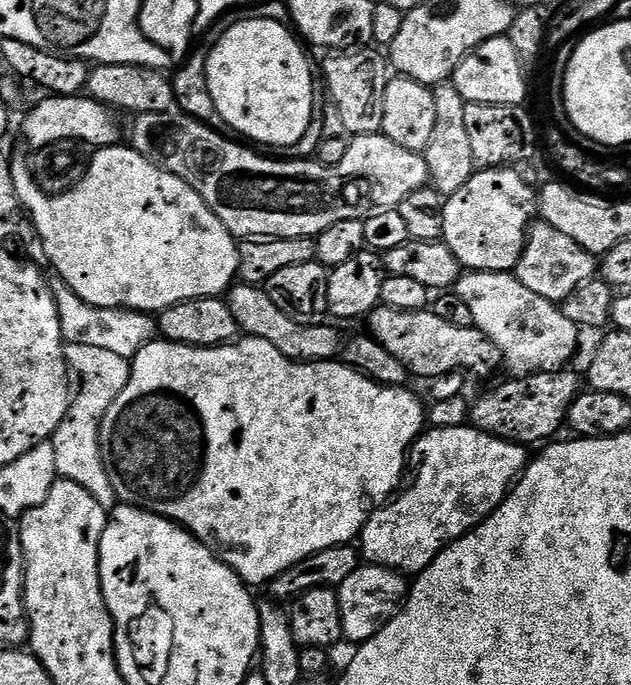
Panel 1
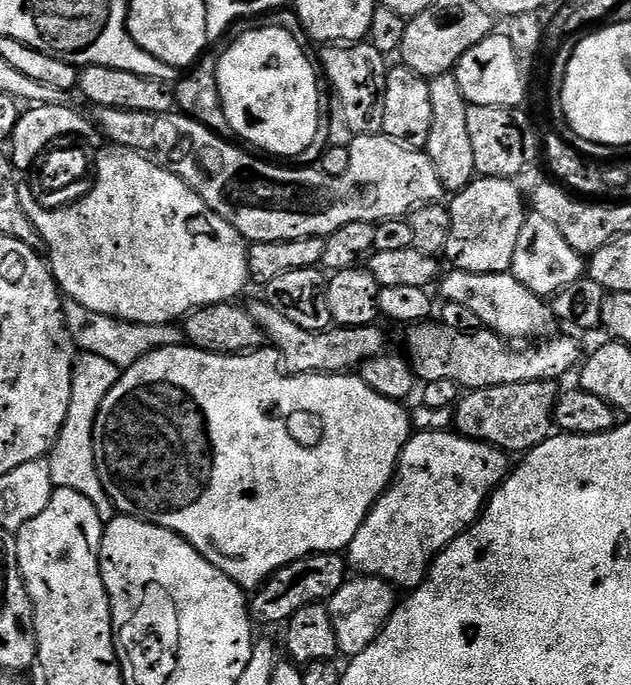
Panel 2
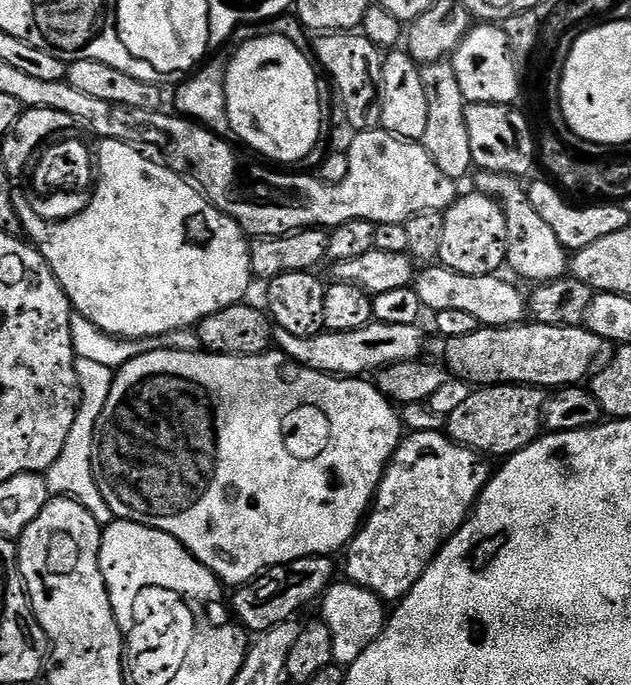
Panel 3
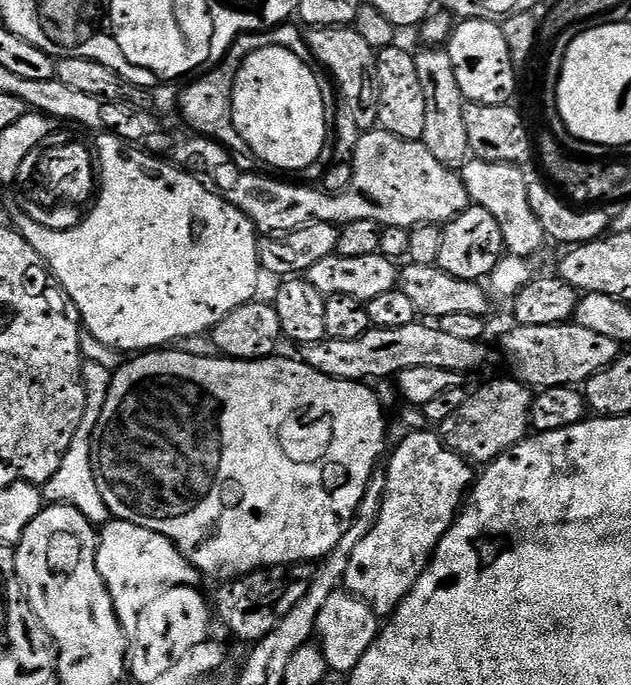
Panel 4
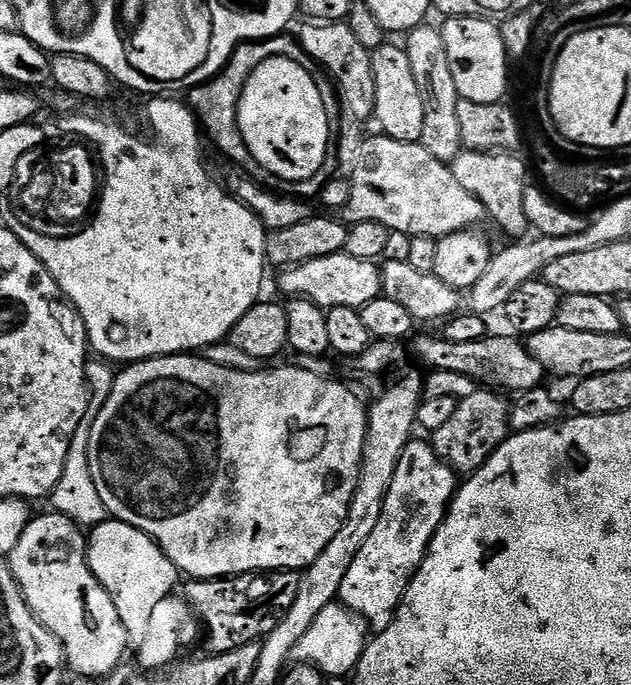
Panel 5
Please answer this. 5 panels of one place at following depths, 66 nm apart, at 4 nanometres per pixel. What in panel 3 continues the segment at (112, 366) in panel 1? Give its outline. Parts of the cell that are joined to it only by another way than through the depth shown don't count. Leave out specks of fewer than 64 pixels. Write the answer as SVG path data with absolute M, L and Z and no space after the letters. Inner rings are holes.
M76 358L76 377L80 387L78 414L74 414L74 426L70 426L70 435L66 438L66 446L62 446L62 454L58 454L54 466L50 466L48 471L43 473L43 477L53 497L68 496L78 501L82 506L86 506L86 510L90 510L90 514L94 514L101 526L107 526L114 517L94 478L94 430L98 426L98 418L102 418L102 410L106 410L106 398L110 398L116 372L110 366L102 366L99 362Z

